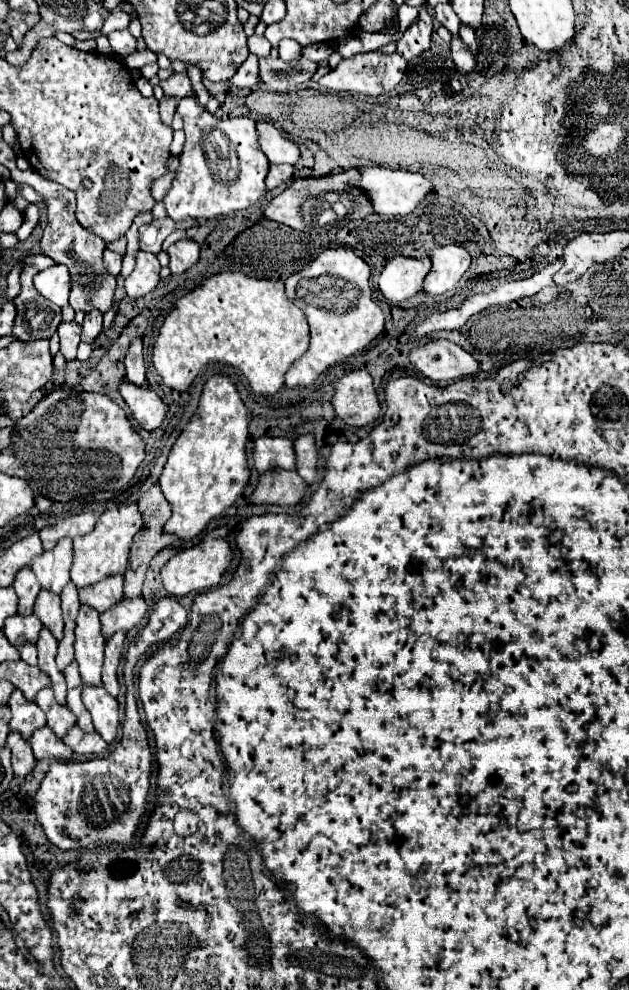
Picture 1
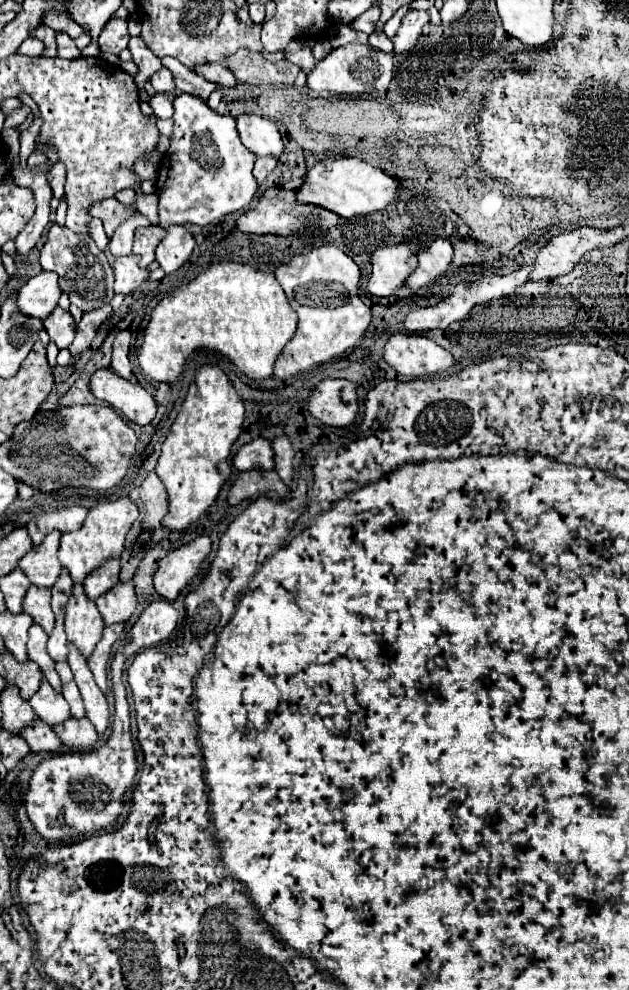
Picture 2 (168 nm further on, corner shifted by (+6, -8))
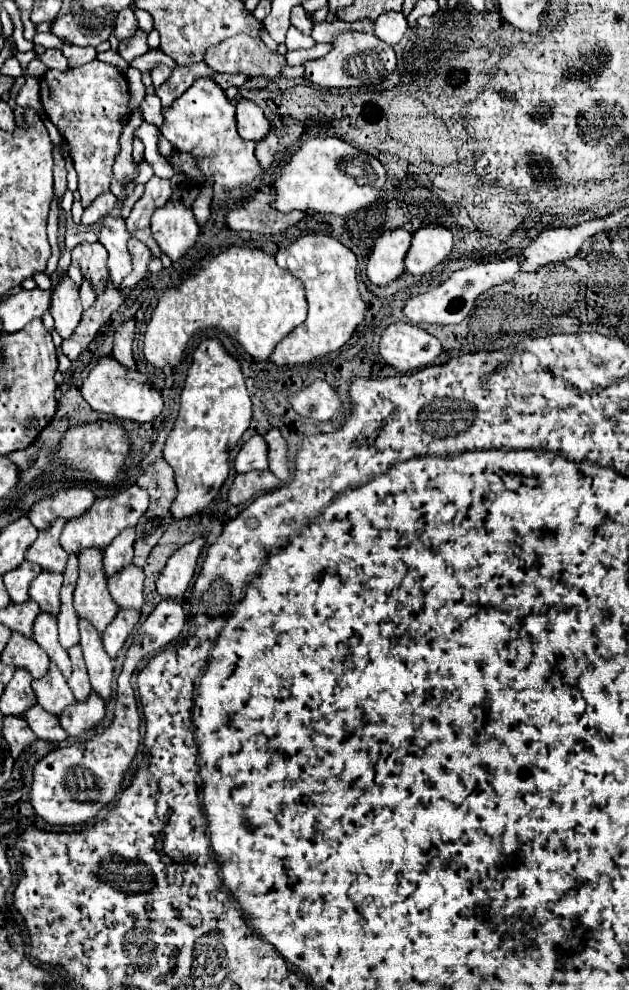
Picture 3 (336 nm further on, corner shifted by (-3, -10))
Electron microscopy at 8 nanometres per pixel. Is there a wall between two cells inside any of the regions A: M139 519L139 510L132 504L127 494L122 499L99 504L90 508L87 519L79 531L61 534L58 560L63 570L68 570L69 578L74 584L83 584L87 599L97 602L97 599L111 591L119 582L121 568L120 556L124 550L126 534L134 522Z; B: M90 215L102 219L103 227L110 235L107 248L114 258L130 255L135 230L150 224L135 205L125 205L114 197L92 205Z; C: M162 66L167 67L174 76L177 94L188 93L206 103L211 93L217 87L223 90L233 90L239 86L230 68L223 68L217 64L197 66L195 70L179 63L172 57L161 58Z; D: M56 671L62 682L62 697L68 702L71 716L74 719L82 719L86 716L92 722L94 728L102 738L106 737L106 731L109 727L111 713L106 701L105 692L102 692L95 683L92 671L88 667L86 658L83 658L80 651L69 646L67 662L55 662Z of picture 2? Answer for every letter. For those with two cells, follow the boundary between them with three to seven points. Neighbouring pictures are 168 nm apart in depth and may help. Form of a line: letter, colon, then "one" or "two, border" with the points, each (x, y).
A: two, border (119, 558), (114, 557), (105, 561), (83, 581), (83, 584)
B: two, border (138, 214), (131, 215), (110, 235)
C: two, border (194, 71), (206, 78), (217, 86)
D: two, border (67, 661), (79, 691), (85, 715)

